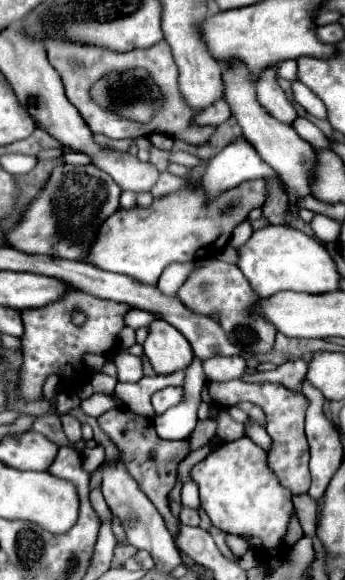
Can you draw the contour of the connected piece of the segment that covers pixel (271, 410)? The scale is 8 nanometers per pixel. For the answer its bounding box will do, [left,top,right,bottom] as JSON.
[214,380,310,494]

